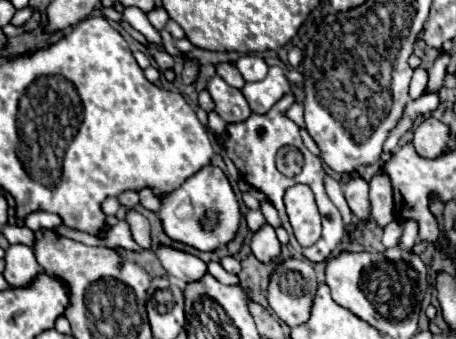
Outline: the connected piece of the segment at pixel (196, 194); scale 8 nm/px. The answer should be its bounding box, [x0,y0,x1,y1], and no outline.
[158,164,240,252]

